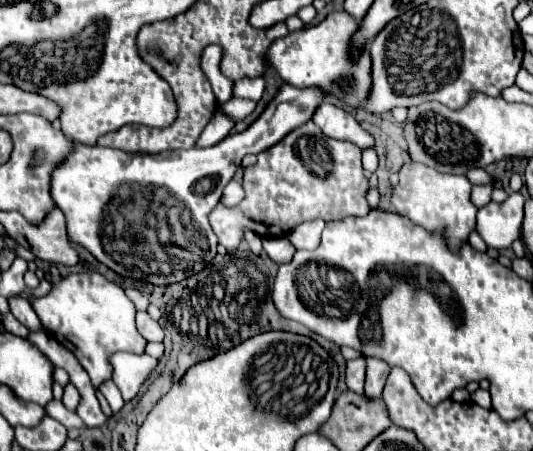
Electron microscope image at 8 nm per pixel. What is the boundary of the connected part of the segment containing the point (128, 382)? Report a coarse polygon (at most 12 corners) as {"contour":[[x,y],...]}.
{"contour":[[114,353],[112,381],[124,401],[158,363],[146,353]]}

